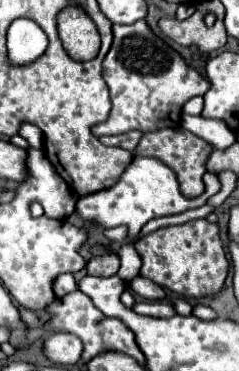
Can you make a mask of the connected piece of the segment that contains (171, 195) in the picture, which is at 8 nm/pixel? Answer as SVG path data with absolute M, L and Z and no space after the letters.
M135 158L129 164L129 168L123 172L121 180L113 188L93 192L93 194L87 194L87 196L79 198L77 200L77 212L81 214L83 220L104 229L105 225L117 226L117 224L125 224L127 226L128 236L132 240L123 245L118 253L120 268L117 275L124 282L130 282L135 276L139 276L139 270L141 270L141 258L139 258L137 250L135 250L135 240L137 240L141 228L153 218L181 214L181 212L185 212L189 208L199 208L221 188L221 184L217 180L217 174L211 174L211 172L203 174L203 184L205 184L205 194L201 194L197 198L187 198L187 196L179 194L177 174L167 164L163 164L161 160L155 160L155 158Z

